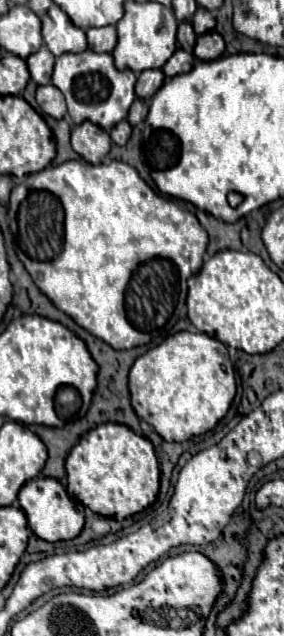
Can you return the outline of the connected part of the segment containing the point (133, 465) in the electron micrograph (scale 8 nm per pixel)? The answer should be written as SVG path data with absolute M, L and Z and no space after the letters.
M102 423L82 435L66 459L66 473L72 499L118 521L152 505L160 489L160 465L152 443L120 423Z

